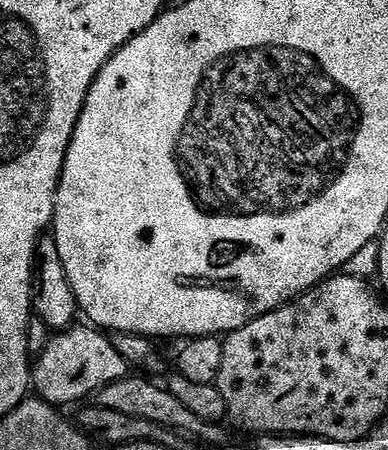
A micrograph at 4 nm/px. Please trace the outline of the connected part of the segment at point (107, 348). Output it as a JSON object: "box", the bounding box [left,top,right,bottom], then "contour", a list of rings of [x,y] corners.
{"box":[30,324,130,408],"contour":[[[73,324],[69,326],[67,329],[53,333],[51,337],[49,337],[48,342],[45,344],[45,348],[43,351],[41,351],[40,354],[35,355],[34,358],[34,365],[31,367],[30,370],[30,382],[31,385],[34,387],[35,393],[39,395],[43,401],[49,402],[51,406],[57,407],[57,408],[65,408],[64,406],[68,406],[71,404],[71,402],[80,402],[83,403],[85,400],[83,398],[88,398],[93,395],[95,395],[97,392],[99,392],[102,388],[106,388],[106,384],[112,384],[114,382],[117,382],[118,380],[122,380],[123,378],[129,377],[130,374],[130,364],[127,360],[125,360],[122,356],[118,356],[118,348],[114,348],[114,344],[112,343],[111,337],[106,333],[99,334],[96,330],[91,330],[88,326],[80,326],[81,324]]]}

